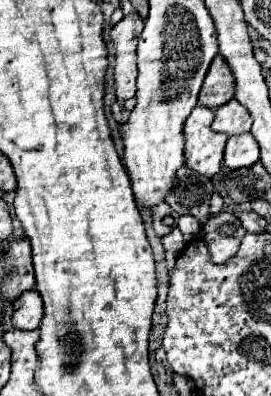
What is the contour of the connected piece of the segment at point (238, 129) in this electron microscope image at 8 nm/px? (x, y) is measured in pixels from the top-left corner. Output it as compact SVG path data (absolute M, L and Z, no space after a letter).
M231 99L229 103L221 105L215 113L217 115L211 125L213 131L227 133L227 135L241 135L251 129L251 115L237 99Z

